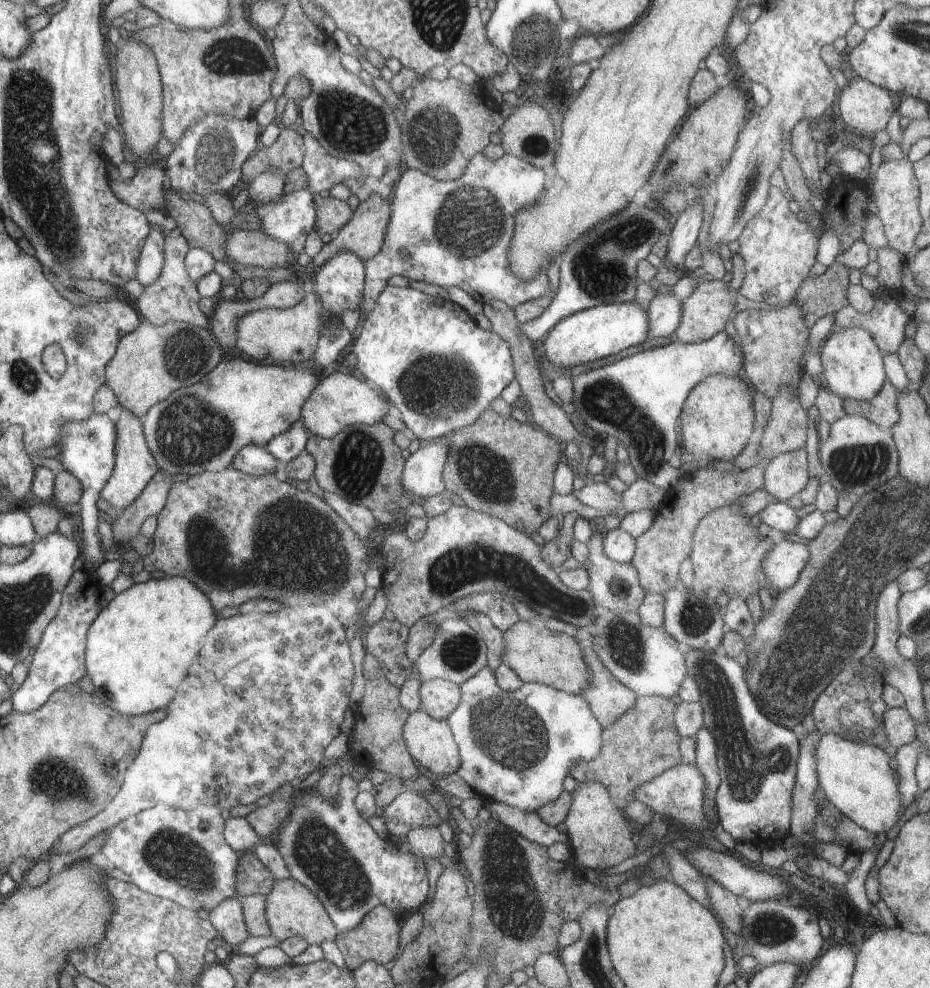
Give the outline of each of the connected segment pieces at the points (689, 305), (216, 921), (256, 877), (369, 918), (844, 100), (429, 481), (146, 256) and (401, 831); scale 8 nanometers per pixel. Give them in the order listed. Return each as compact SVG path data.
M720 279L700 282L690 296L681 300L681 321L675 330L676 342L703 343L716 336L726 328L726 322L732 314L732 296L726 288L726 283Z
M235 899L223 901L210 912L209 919L222 938L233 948L239 948L250 935L243 916L243 908Z
M253 852L240 854L238 894L267 896L274 883L273 872L267 866L264 866Z
M386 905L378 906L369 912L363 919L362 924L346 933L337 933L335 943L340 952L345 956L345 963L348 969L353 971L369 961L381 965L388 965L398 954L400 954L400 929L398 923L399 913L389 909Z
M855 75L842 89L838 110L848 129L869 137L884 130L896 112L888 90Z
M439 437L434 444L423 444L416 453L411 454L406 460L405 475L402 476L401 484L405 485L408 495L415 496L418 501L445 491L443 470L448 456L449 446L446 437Z
M151 225L150 232L137 259L136 280L144 287L160 278L165 264L164 249L165 230L158 225Z
M406 789L383 810L381 817L390 838L400 837L404 840L405 836L418 826L438 826L442 822L438 812L418 791Z

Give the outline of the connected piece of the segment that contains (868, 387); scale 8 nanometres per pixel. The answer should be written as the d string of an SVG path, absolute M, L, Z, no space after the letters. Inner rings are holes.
M862 327L837 328L823 342L821 359L824 372L823 382L839 397L855 401L869 401L881 391L886 380L886 371L882 354L876 346L873 335Z

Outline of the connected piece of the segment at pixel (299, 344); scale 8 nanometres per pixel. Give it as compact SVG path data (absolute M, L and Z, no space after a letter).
M315 292L306 296L291 309L265 308L245 314L236 325L235 355L243 356L255 362L264 363L266 358L274 362L307 362L312 360L320 342L322 309L320 297Z

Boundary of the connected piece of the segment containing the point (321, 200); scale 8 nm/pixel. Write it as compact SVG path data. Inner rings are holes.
M316 195L318 205L318 233L332 234L340 230L352 218L353 212L347 201L341 201L335 197L322 197Z

